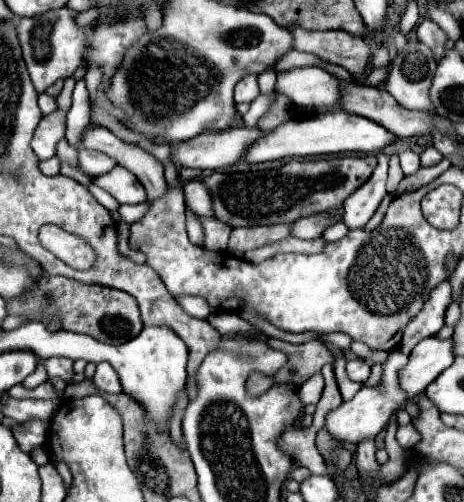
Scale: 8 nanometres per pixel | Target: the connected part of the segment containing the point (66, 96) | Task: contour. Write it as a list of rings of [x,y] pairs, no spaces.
[[[68,78],[64,80],[64,88],[62,92],[56,96],[56,110],[62,110],[62,112],[68,112],[70,106],[72,106],[72,90],[74,90],[74,78]]]

